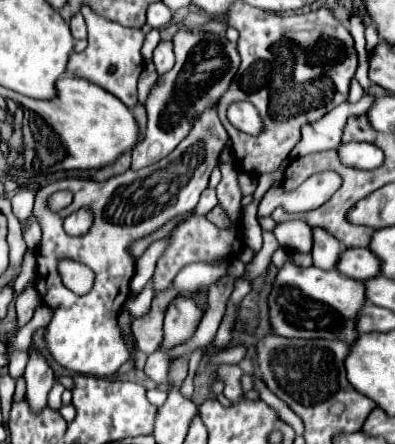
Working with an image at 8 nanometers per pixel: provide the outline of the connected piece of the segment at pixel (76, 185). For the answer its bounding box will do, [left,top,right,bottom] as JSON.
[33,105,229,377]

